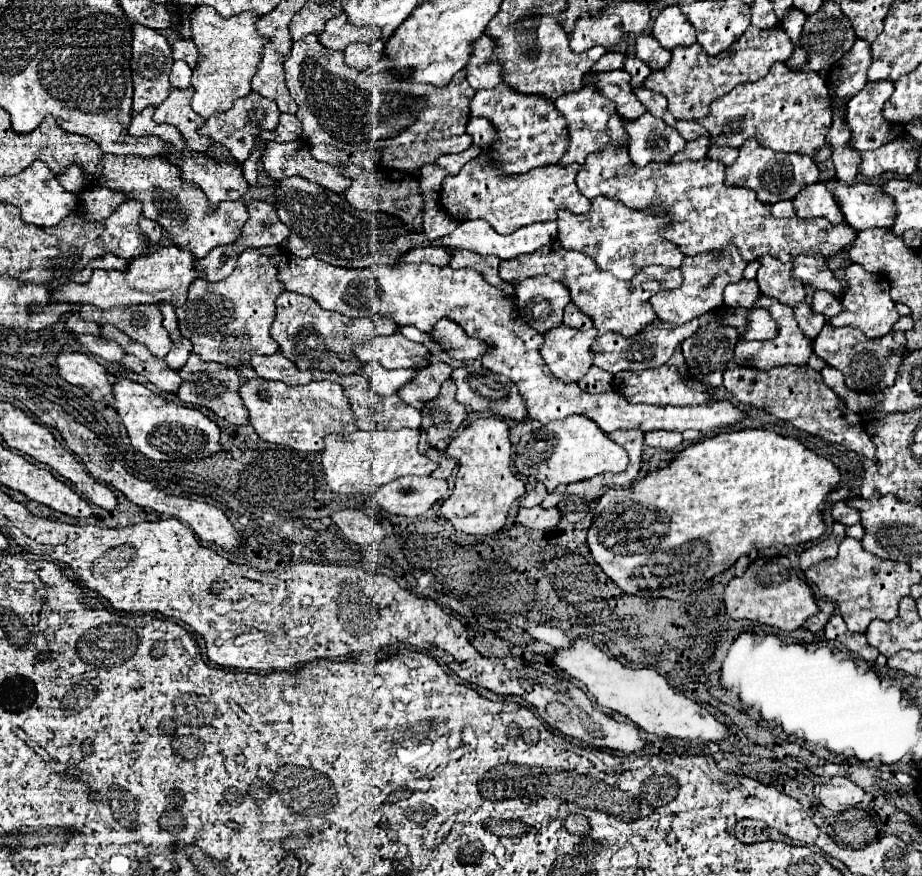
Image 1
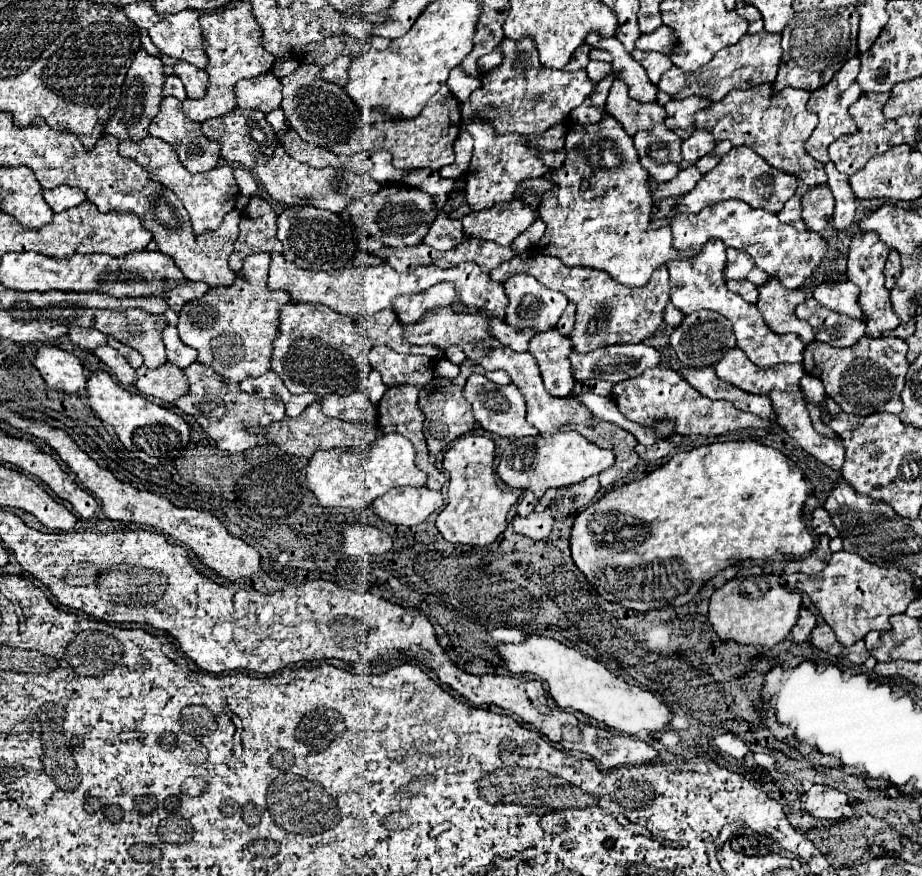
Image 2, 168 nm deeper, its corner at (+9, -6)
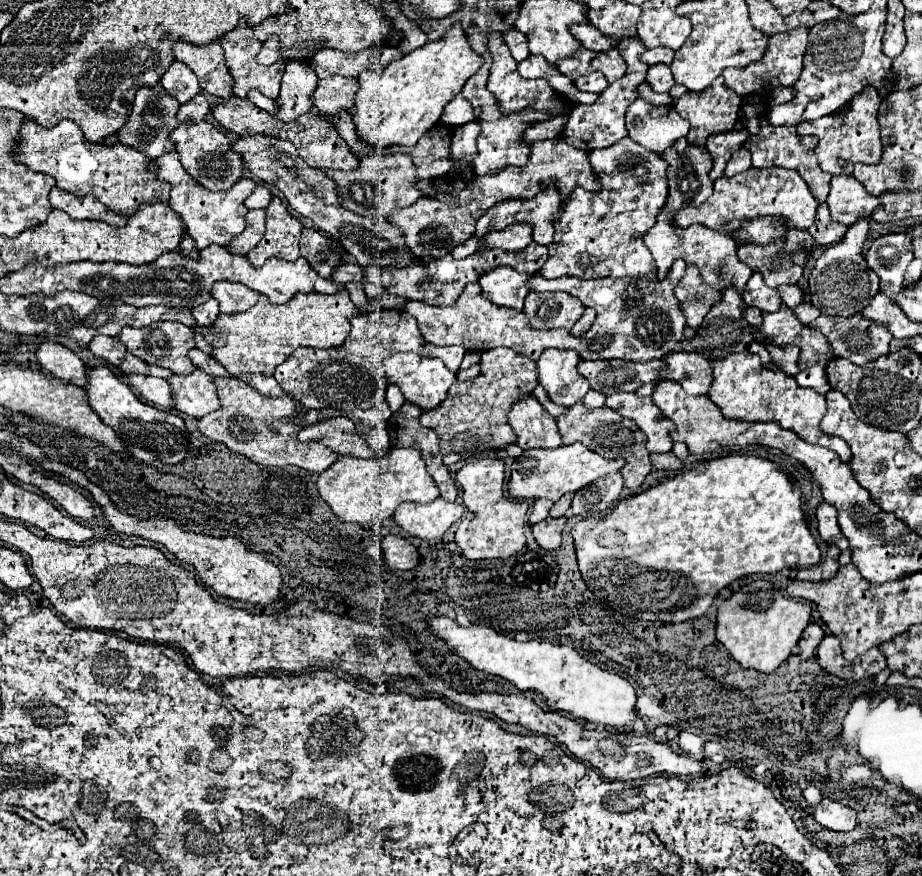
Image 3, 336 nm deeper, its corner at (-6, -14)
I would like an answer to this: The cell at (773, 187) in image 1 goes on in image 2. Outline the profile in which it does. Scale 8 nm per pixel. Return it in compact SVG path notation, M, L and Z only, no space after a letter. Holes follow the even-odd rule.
M741 146L741 148L733 148L727 156L723 156L721 162L711 172L707 172L691 192L687 192L679 200L677 212L695 212L697 214L707 206L735 198L735 200L747 202L753 208L765 208L767 212L777 214L783 208L783 204L795 194L795 190L797 190L795 176L787 176L785 172L775 170L761 156L757 156L751 148Z

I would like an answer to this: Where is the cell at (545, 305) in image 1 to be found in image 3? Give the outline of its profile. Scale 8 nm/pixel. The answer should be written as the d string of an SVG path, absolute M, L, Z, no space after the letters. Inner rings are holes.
M528 292L524 314L532 328L570 330L582 316L584 306L578 298L564 292Z

